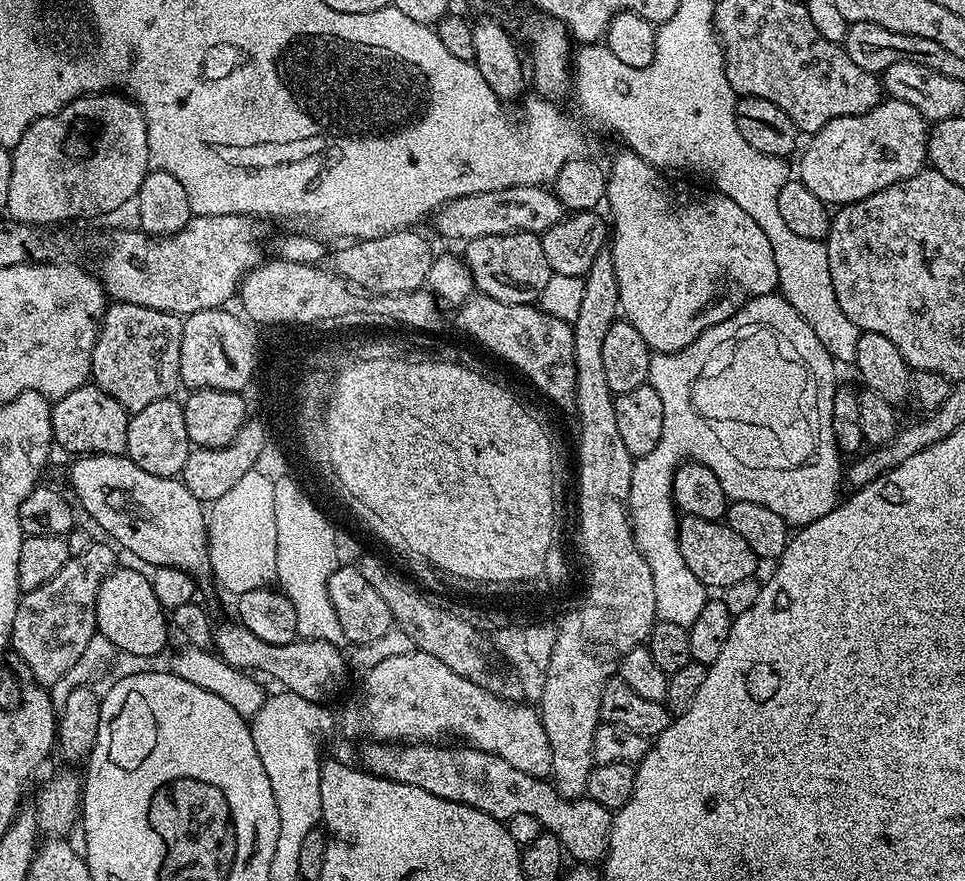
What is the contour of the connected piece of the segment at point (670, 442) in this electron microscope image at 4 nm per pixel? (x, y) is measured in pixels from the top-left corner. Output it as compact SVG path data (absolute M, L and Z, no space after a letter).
M779 294L748 301L730 318L710 326L680 352L657 352L653 355L648 383L658 390L658 398L662 398L662 438L650 454L639 457L633 463L628 514L632 537L646 558L654 580L659 619L690 625L694 618L698 618L706 599L704 584L698 582L686 566L686 558L682 558L676 537L678 512L672 503L672 473L681 462L689 460L714 470L714 478L722 482L722 490L726 490L729 501L758 502L758 506L774 510L774 514L790 526L814 522L836 507L841 495L840 480L842 484L842 452L836 446L831 425L831 410L834 409L838 387L836 371L837 365L822 342L818 342L818 334L810 330L806 318L802 318L802 314L798 314L798 310L794 310L794 306L790 306Z

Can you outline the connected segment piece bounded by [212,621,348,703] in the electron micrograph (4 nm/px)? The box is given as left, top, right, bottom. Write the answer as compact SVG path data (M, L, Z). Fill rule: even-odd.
M233 621L215 627L212 644L219 659L232 668L258 674L262 672L280 683L277 685L285 691L298 694L312 703L321 703L322 697L338 691L348 675L345 653L343 656L336 644L318 639L298 638L290 643L272 644L255 637L244 624Z

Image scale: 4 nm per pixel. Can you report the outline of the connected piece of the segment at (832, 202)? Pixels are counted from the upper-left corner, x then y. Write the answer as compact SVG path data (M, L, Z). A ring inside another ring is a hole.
M881 99L874 110L857 116L834 118L811 137L800 160L798 178L829 206L853 204L878 190L918 174L928 159L929 121L914 106Z

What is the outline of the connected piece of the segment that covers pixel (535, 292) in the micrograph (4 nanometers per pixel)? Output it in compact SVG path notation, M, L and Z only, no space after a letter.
M511 232L494 234L467 241L463 245L462 257L473 276L475 291L482 296L498 298L498 302L511 304L536 304L546 282L550 282L553 272L542 252L540 236L534 232Z

